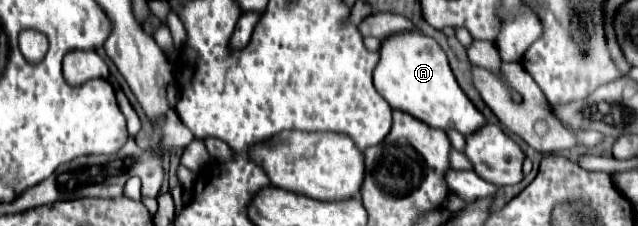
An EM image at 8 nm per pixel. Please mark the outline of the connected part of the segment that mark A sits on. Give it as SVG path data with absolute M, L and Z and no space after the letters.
M420 32L400 34L400 38L388 38L382 42L374 86L394 110L404 110L432 128L440 128L444 132L458 130L462 136L470 136L486 126L486 118L458 86L444 50L434 38Z

